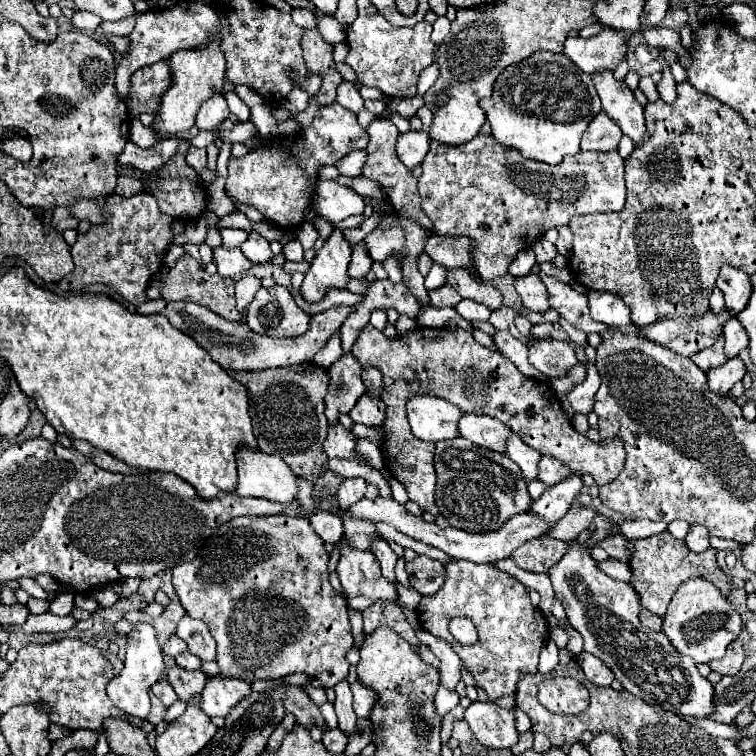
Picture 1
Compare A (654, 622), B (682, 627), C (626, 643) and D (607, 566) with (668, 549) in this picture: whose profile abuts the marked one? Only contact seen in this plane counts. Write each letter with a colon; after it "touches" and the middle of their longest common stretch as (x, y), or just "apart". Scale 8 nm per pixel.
A: touches (652, 612)
B: touches (695, 578)
C: touches (636, 593)
D: touches (630, 571)

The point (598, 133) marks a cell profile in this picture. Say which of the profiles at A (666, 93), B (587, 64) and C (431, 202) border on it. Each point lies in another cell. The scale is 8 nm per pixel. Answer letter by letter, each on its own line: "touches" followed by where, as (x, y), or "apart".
A: apart
B: apart
C: touches (598, 150)

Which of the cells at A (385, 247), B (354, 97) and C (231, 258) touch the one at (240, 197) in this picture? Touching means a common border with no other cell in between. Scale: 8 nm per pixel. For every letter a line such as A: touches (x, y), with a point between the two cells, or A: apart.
A: apart
B: touches (345, 107)
C: apart

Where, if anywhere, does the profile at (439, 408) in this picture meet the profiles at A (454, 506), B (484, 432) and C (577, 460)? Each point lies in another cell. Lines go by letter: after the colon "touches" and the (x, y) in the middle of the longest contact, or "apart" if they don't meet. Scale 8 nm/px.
A: touches (446, 439)
B: touches (457, 424)
C: touches (432, 395)

